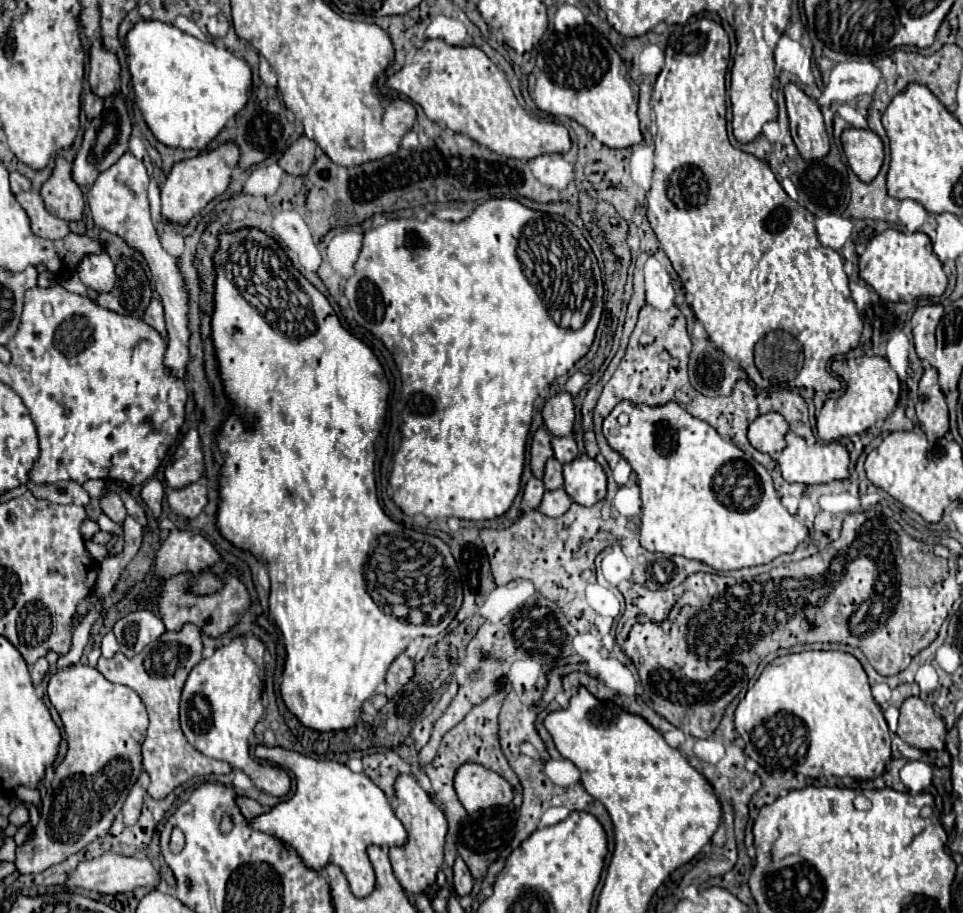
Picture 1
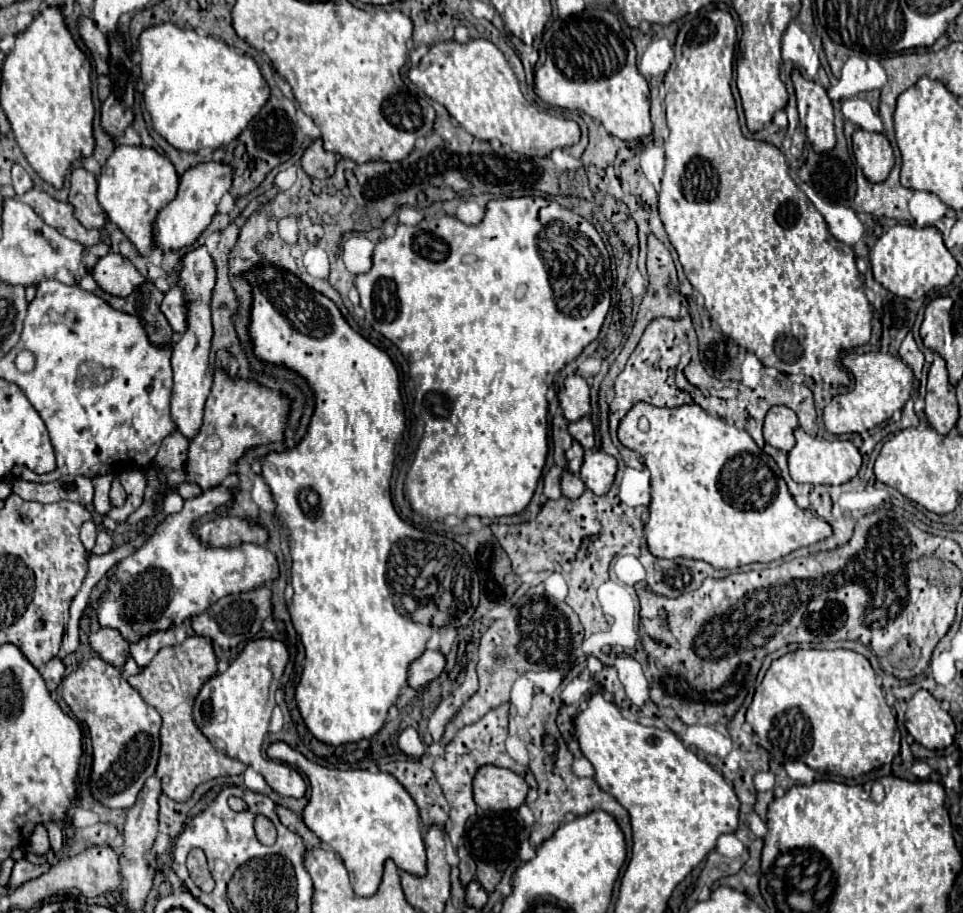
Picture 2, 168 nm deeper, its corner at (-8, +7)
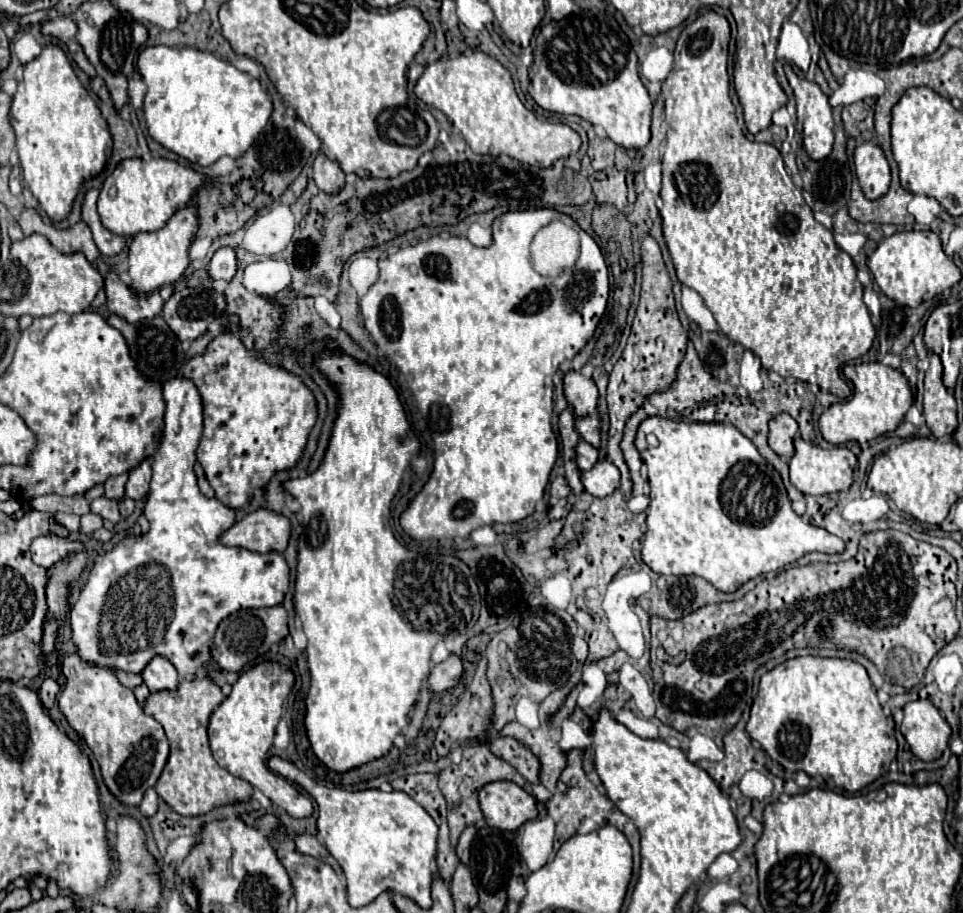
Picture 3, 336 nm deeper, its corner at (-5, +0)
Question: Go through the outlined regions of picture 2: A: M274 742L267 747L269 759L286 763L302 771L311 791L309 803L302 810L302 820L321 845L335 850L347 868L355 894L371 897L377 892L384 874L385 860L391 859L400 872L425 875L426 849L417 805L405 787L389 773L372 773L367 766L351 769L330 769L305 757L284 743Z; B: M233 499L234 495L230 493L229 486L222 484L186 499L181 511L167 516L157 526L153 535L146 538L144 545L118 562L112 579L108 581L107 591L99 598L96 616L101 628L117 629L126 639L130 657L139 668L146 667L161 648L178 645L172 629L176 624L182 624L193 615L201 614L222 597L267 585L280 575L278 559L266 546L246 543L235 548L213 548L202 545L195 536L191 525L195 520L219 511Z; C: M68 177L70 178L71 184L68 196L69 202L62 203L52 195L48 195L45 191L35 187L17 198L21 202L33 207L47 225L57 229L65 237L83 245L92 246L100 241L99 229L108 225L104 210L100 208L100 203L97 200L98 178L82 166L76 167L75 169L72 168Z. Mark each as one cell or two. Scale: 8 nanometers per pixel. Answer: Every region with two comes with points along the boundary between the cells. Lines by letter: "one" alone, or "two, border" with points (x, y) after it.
A: one
B: two, border (171, 628), (153, 630), (150, 633), (142, 634), (134, 641), (128, 642)
C: two, border (67, 202), (73, 208), (73, 215), (81, 223), (87, 228), (94, 227), (98, 230)

